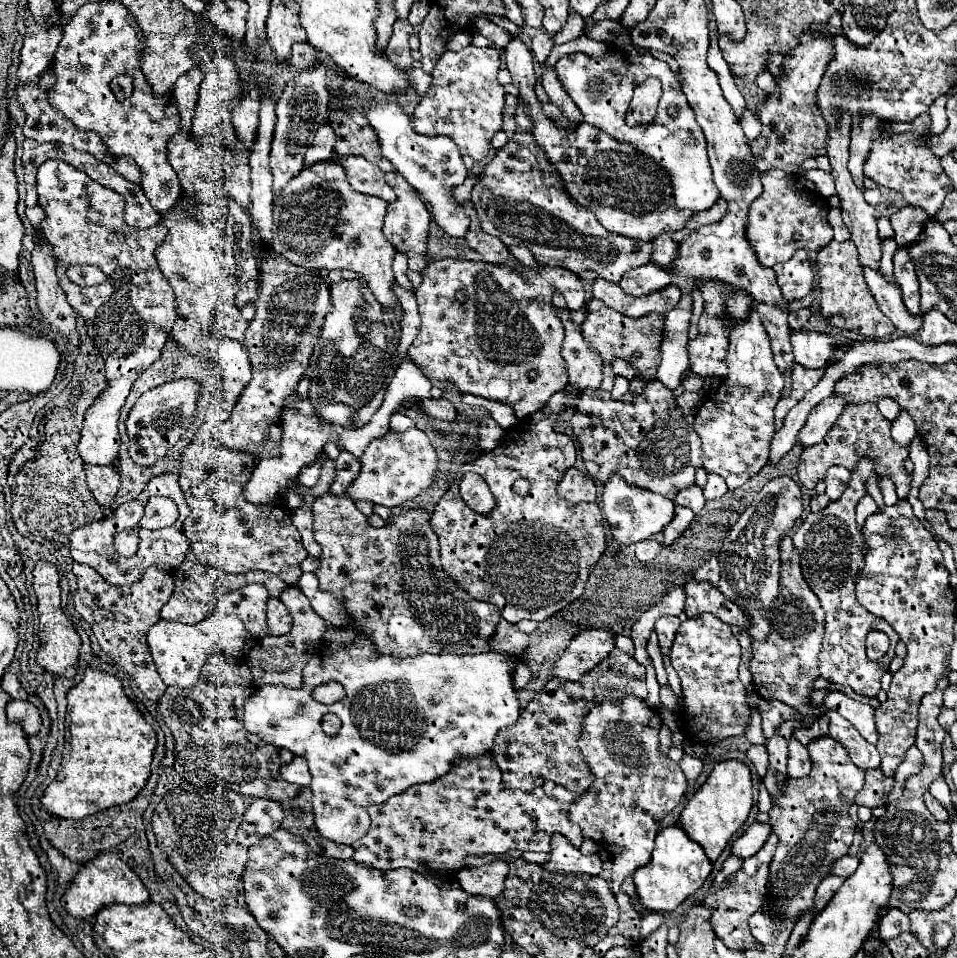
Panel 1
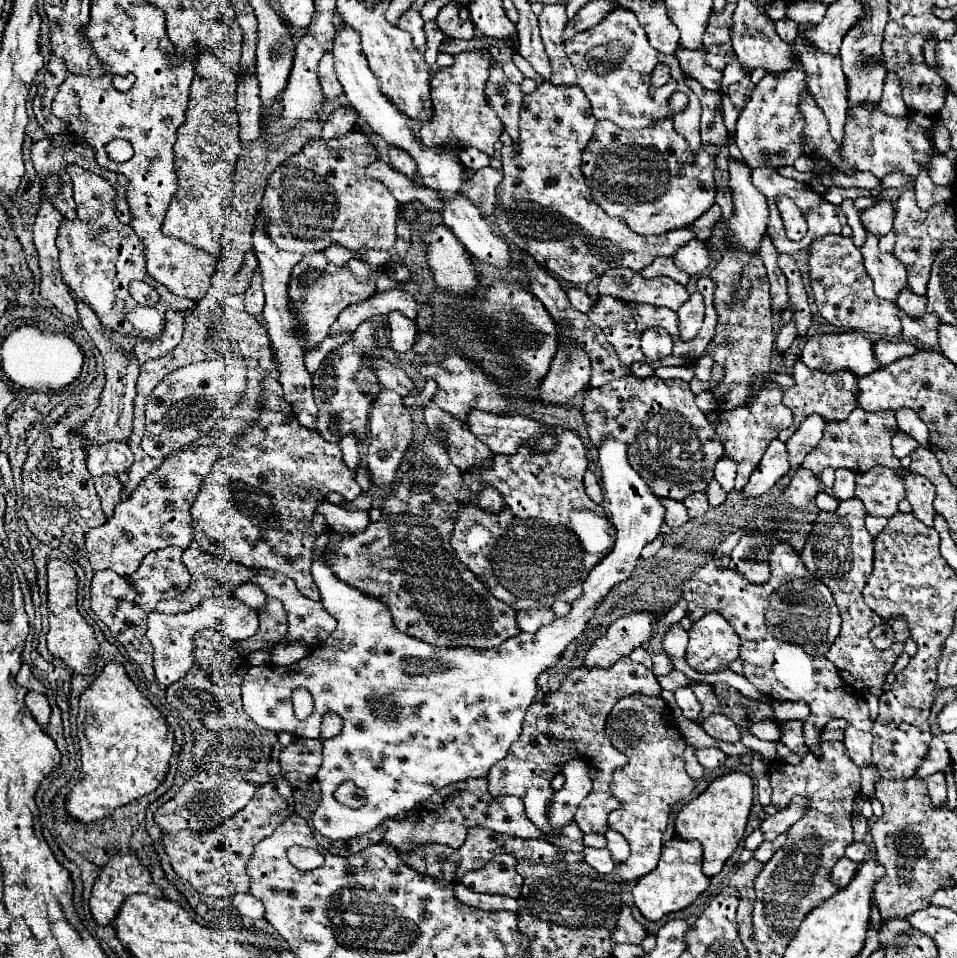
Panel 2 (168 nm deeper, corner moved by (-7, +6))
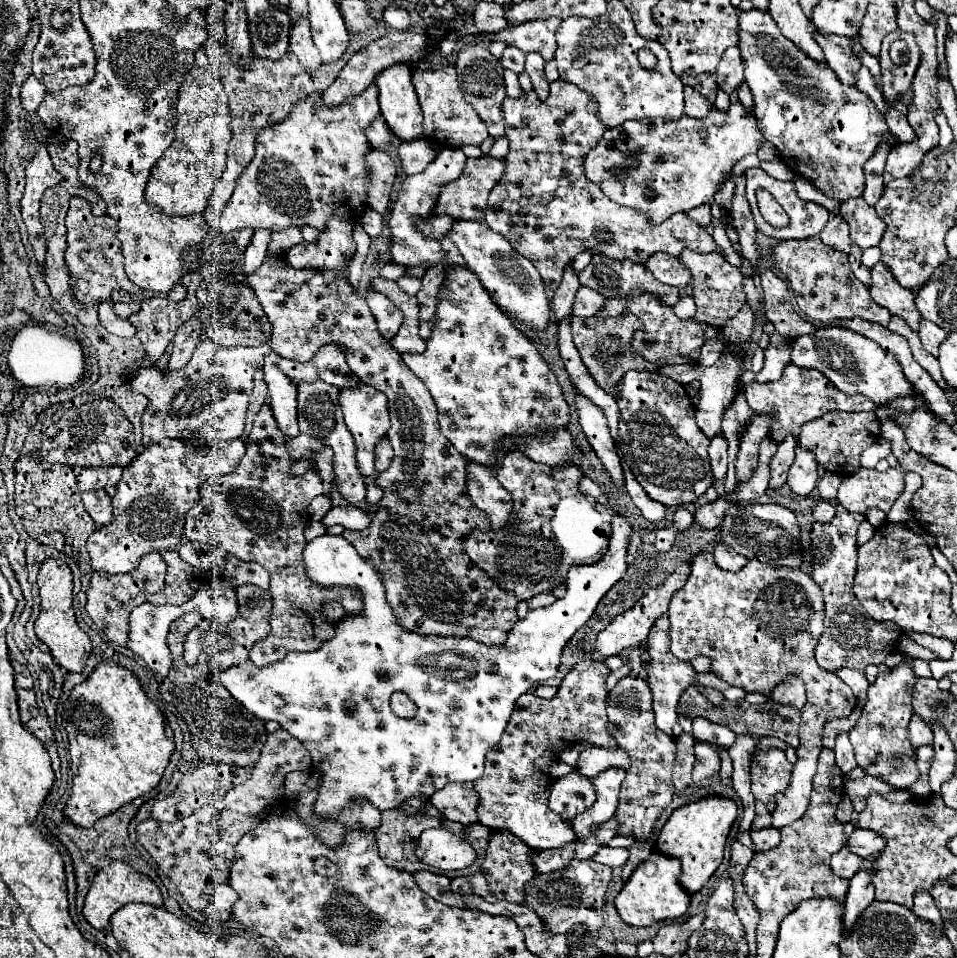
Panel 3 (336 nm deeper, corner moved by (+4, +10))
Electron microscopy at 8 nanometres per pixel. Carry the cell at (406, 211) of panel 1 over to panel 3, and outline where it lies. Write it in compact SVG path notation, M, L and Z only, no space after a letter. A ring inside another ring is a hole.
M378 114L378 116L370 122L370 126L366 128L366 138L368 138L368 142L370 142L372 148L386 150L388 144L390 144L390 140L392 140L394 136L390 134L390 130L388 130L388 126L386 126L386 120Z

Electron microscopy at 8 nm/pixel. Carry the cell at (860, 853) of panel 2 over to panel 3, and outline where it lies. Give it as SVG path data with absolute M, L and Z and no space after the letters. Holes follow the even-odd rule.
M856 828L850 838L848 838L848 844L850 848L860 854L862 858L870 858L870 856L876 856L884 850L884 838L880 838L876 832L870 832L870 830L862 830L862 828Z

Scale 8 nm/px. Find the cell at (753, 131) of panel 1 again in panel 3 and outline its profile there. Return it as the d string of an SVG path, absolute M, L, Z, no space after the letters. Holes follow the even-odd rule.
M738 48L726 50L726 54L718 64L716 76L718 76L718 86L728 94L734 92L744 82L744 62L740 58Z

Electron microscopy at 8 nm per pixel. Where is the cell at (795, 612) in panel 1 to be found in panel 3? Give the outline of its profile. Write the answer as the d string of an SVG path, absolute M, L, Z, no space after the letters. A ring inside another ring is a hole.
M700 552L694 556L692 574L682 590L674 594L668 610L670 618L670 652L682 660L690 662L696 656L708 656L710 672L714 672L718 678L728 682L730 686L744 688L746 692L762 692L770 694L776 684L780 684L788 674L796 674L806 684L808 700L802 708L802 724L800 724L800 746L796 748L798 762L792 768L792 778L784 794L776 796L776 810L772 812L772 826L782 828L806 812L810 804L810 790L812 790L812 778L816 772L818 754L822 750L822 732L824 724L834 718L844 718L856 708L856 698L852 690L836 676L826 670L822 670L816 664L814 648L818 638L824 630L824 602L822 602L822 590L814 584L810 576L806 576L802 570L774 570L772 566L766 566L764 562L750 560L742 570L738 572L724 572L716 566L712 554Z

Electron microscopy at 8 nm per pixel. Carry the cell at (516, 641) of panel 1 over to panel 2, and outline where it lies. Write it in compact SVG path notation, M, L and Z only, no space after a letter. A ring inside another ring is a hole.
M525 610L517 612L517 626L521 632L537 632L541 626L547 626L553 622L553 612L551 610Z

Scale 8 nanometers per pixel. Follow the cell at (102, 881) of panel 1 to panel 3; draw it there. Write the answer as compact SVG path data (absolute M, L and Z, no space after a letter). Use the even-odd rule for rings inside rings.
M112 862L108 864L106 868L102 868L94 882L92 882L92 888L88 890L86 894L86 900L84 900L84 918L88 920L88 924L96 930L102 930L108 926L110 922L110 916L120 910L122 906L126 906L128 902L146 902L150 906L162 906L162 896L160 896L160 890L158 886L146 876L146 874L140 874L136 872L132 866L128 866L126 862Z

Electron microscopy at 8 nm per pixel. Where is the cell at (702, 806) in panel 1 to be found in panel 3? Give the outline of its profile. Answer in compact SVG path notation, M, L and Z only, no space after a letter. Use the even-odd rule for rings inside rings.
M710 796L710 798L698 800L698 802L692 802L688 806L674 810L668 822L664 824L656 840L656 850L664 856L680 860L682 872L678 876L678 884L688 894L698 892L710 880L716 868L722 864L724 844L726 844L726 838L730 834L734 820L736 820L736 804L728 798Z

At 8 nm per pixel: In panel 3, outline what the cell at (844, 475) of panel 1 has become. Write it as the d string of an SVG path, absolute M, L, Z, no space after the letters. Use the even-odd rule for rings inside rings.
M826 472L824 478L818 482L818 494L822 500L834 500L842 478L836 472Z

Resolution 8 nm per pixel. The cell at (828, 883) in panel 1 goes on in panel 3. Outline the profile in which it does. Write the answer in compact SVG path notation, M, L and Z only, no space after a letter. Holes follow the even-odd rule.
M844 846L838 854L832 856L832 870L842 878L852 878L862 868L862 864L864 864L864 858L850 852L848 846Z

